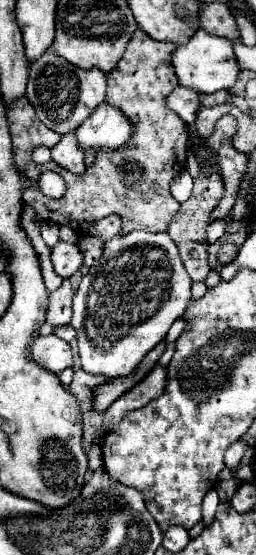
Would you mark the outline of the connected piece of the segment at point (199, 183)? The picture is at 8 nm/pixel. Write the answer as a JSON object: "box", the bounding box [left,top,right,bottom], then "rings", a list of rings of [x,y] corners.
{"box":[168,171,224,281],"rings":[[[202,171],[194,181],[194,191],[192,191],[190,199],[178,209],[178,213],[174,215],[174,219],[168,225],[168,235],[178,245],[180,259],[192,281],[204,281],[210,273],[210,267],[208,267],[208,247],[210,245],[204,241],[204,233],[210,225],[210,213],[218,205],[222,195],[224,195],[224,185],[222,185],[220,177],[214,171],[208,175]]]}

